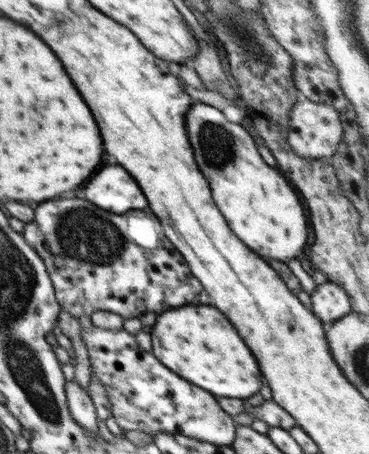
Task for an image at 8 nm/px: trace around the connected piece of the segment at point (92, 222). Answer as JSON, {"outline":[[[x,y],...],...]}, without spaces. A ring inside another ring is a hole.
{"outline":[[[77,197],[45,201],[35,209],[35,219],[25,225],[23,237],[44,262],[60,309],[76,318],[92,315],[95,311],[110,311],[124,319],[139,318],[149,311],[160,314],[169,308],[196,302],[204,291],[181,253],[165,237],[163,227],[153,213],[129,210],[123,215],[117,215]],[[55,255],[63,260],[61,267],[55,266]]]}

